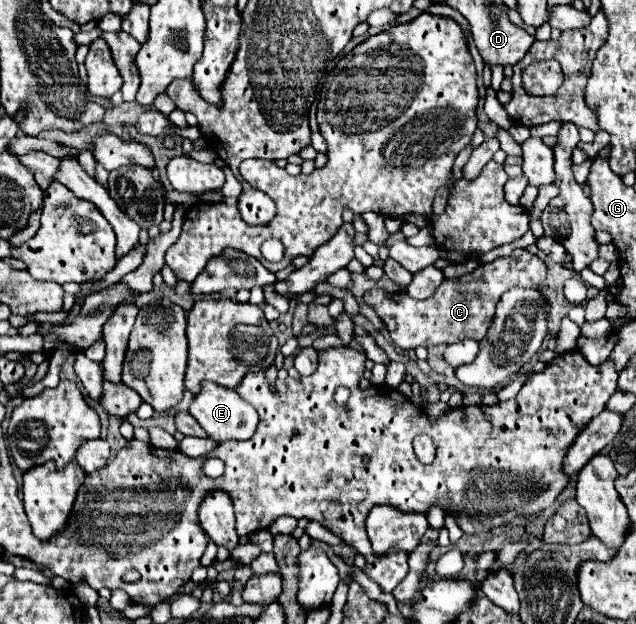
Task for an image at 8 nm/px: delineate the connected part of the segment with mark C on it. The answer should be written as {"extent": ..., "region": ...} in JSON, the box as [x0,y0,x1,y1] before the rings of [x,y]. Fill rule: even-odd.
{"extent":[364,249,546,349],"region":[[[514,249],[510,257],[498,257],[492,263],[484,263],[460,279],[444,279],[436,293],[424,301],[416,301],[406,293],[402,293],[400,299],[392,299],[386,297],[380,289],[366,291],[364,301],[370,303],[380,315],[380,319],[388,325],[388,333],[396,347],[416,349],[418,345],[422,347],[438,343],[448,345],[466,337],[480,341],[492,323],[494,309],[502,293],[506,293],[512,287],[536,289],[542,293],[544,281],[546,263],[540,257],[528,253],[526,249]]]}

